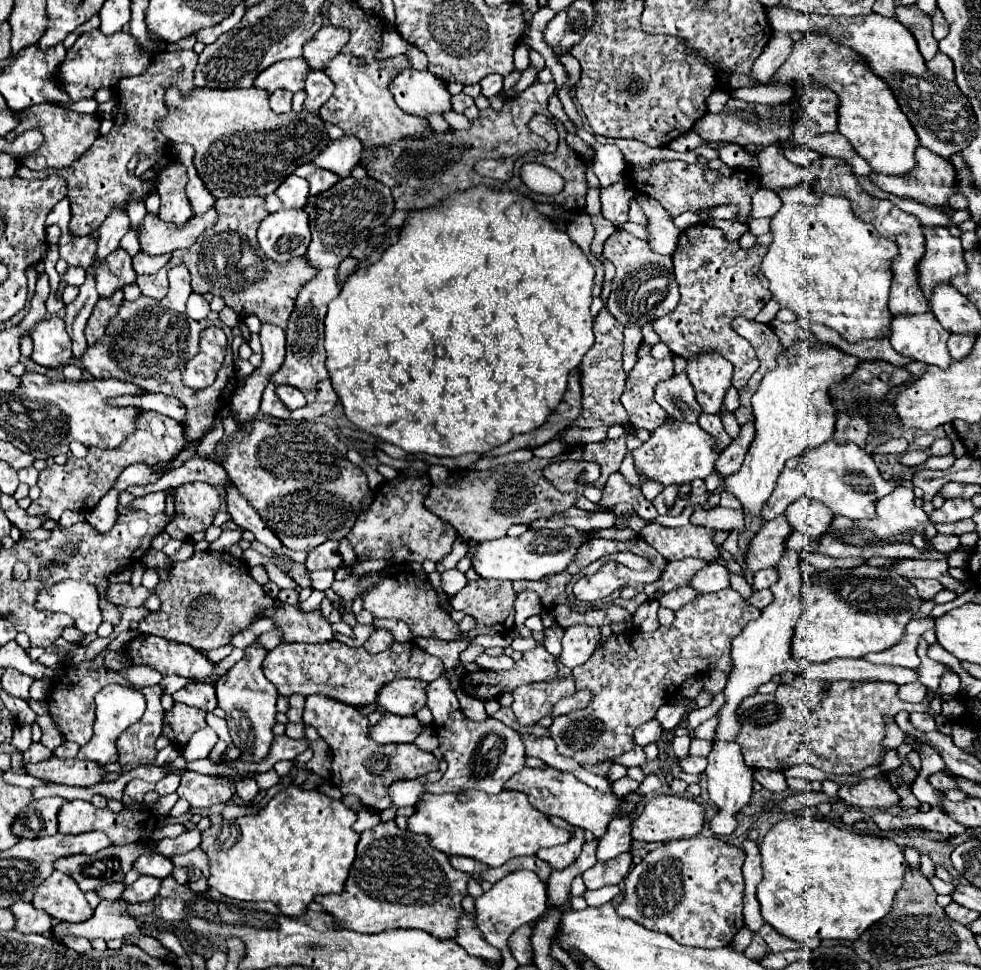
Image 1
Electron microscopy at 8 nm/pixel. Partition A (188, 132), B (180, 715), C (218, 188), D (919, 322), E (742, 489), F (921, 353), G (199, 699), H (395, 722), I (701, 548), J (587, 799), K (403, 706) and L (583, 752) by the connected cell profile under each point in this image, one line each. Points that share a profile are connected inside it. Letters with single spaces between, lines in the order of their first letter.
A C
B
D F
E
G
H
I
J
K
L

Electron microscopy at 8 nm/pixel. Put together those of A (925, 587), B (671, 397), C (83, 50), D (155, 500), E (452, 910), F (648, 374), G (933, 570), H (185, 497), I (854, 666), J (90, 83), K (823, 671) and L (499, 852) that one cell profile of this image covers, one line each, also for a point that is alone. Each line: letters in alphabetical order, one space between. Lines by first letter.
A
B
C J
D
E
F
G
H
I K
L

